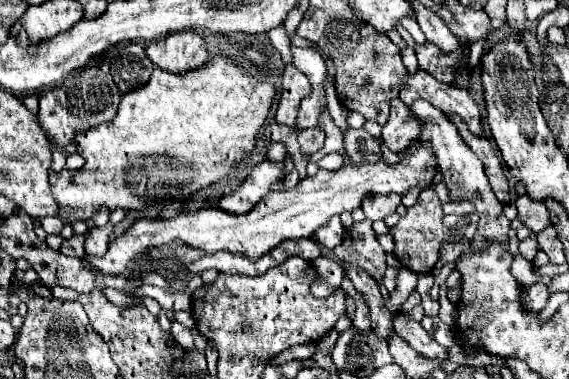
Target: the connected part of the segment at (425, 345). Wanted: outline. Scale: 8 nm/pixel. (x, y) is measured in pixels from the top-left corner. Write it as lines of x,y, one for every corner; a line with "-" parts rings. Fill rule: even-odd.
396,314
394,316
394,330
422,356
428,360
448,360
448,350
442,348
436,340
428,336
428,332
422,328
420,322
414,322
408,318
408,314

